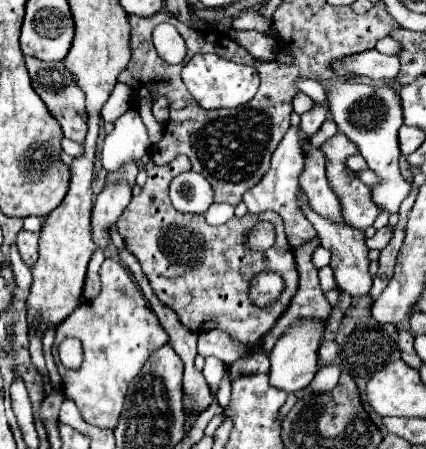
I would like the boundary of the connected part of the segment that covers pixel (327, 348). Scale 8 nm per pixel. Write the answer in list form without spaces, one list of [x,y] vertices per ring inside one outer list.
[[[325,340],[321,346],[319,346],[319,360],[323,362],[323,364],[331,364],[333,360],[335,360],[335,356],[337,356],[337,352],[339,352],[339,348],[337,348],[337,344],[331,340]]]

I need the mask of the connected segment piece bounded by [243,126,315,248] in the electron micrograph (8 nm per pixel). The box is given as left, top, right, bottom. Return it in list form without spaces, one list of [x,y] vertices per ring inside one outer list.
[[[291,126],[287,130],[287,134],[283,136],[283,140],[279,142],[277,150],[273,152],[269,172],[263,176],[261,184],[257,184],[249,192],[245,192],[245,198],[243,198],[243,202],[247,204],[251,214],[259,214],[259,212],[265,212],[265,210],[277,212],[285,222],[285,234],[287,234],[287,240],[293,248],[315,238],[313,224],[307,220],[307,216],[297,206],[299,204],[299,200],[297,200],[299,194],[297,192],[301,190],[299,176],[305,168],[305,142],[311,142],[311,138],[299,126]]]

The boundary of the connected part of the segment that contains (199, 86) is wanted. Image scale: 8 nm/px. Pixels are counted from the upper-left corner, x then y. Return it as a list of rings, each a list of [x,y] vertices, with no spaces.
[[[197,54],[183,66],[183,82],[195,102],[205,110],[215,108],[235,108],[241,104],[247,104],[257,88],[259,88],[259,74],[255,66],[239,66],[233,62],[227,62],[217,55]]]

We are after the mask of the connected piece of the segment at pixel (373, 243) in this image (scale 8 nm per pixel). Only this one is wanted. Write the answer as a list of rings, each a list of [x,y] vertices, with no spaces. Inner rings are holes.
[[[385,226],[385,228],[377,230],[373,238],[367,238],[367,248],[369,248],[369,250],[373,250],[373,248],[383,250],[383,248],[389,244],[389,240],[391,240],[393,232],[395,232],[395,228],[389,228],[389,226]]]

